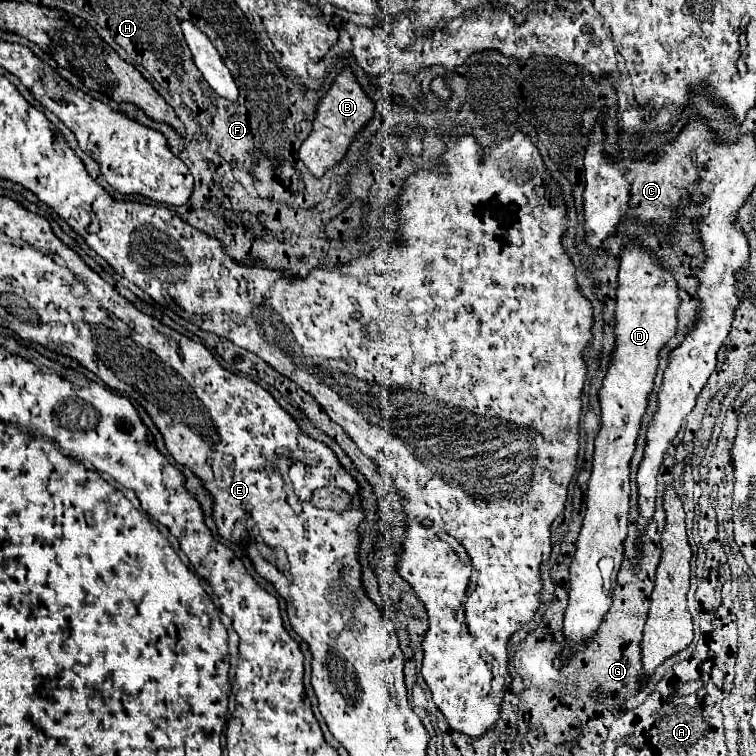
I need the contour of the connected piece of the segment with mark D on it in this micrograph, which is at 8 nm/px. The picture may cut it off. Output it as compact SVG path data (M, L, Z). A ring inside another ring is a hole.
M628 246L620 254L620 272L618 272L618 288L616 288L616 312L614 312L614 352L610 356L608 374L602 380L602 388L598 392L600 398L600 430L594 440L594 462L592 462L592 476L588 482L586 492L586 516L584 524L576 542L576 554L570 566L570 604L564 618L564 634L568 638L564 652L556 660L556 668L560 668L572 652L590 638L598 626L604 620L606 610L610 608L610 598L604 590L604 582L598 570L598 562L604 556L614 558L618 572L622 562L622 542L626 538L626 526L628 526L628 500L630 500L630 458L636 448L636 438L640 432L640 420L646 412L648 394L654 386L656 366L658 366L658 350L664 348L664 344L676 334L676 308L678 308L678 286L672 276L672 272L662 270L654 256L650 256L646 250L638 246Z

